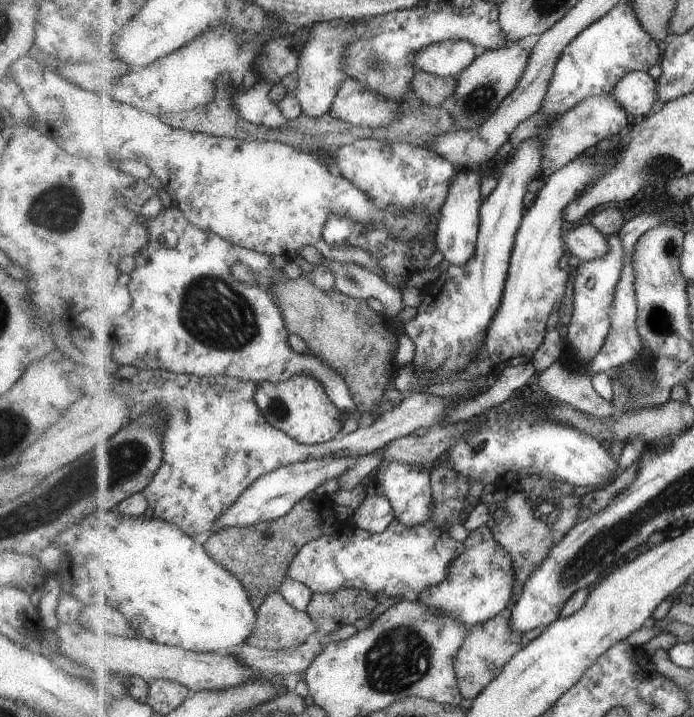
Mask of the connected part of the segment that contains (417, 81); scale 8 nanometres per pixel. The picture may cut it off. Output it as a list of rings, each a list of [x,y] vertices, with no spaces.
[[[417,70],[412,82],[412,94],[425,104],[440,107],[446,98],[453,96],[458,86],[456,77],[440,77],[425,71]]]

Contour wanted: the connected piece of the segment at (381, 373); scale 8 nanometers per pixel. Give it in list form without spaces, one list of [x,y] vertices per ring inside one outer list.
[[[284,271],[280,272],[280,277],[274,284],[274,297],[277,299],[290,332],[302,336],[310,346],[311,354],[320,356],[325,362],[333,365],[346,379],[359,412],[362,414],[368,410],[375,410],[383,402],[389,382],[393,381],[391,376],[393,376],[395,352],[397,352],[398,334],[391,328],[384,314],[373,310],[366,299],[347,296],[336,288],[329,292],[324,291],[316,287],[307,275],[292,279],[285,276]]]

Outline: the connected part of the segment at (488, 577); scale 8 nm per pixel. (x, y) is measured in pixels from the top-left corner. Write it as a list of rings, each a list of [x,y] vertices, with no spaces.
[[[489,524],[472,530],[464,542],[464,551],[452,562],[450,577],[423,591],[418,599],[422,605],[437,609],[463,621],[468,627],[486,623],[501,614],[514,600],[518,585],[518,568],[514,558],[495,540]]]

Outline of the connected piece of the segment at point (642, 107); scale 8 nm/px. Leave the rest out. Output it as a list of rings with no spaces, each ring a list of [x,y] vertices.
[[[630,72],[618,82],[611,94],[629,114],[648,117],[657,108],[658,82],[647,72]]]

